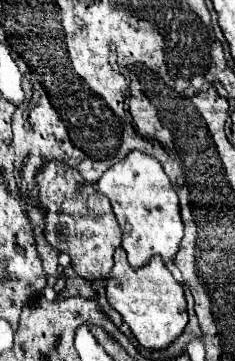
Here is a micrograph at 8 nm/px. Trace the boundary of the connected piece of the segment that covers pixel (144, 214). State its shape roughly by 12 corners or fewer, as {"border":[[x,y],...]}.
{"border":[[132,151],[94,187],[112,203],[132,267],[174,259],[176,191]]}

